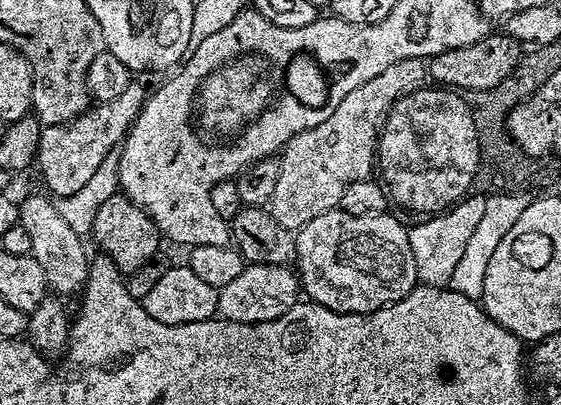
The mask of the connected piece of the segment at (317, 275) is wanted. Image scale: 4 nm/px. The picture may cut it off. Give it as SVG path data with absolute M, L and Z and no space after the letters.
M331 210L312 218L302 228L297 229L294 238L294 250L296 253L296 275L300 281L301 291L307 301L328 306L328 310L333 312L375 312L380 308L386 308L390 304L396 303L400 298L404 298L419 283L416 268L416 260L413 258L412 246L409 245L409 231L407 225L402 225L394 216L385 216L379 210L371 211L369 214L359 214L345 210Z

